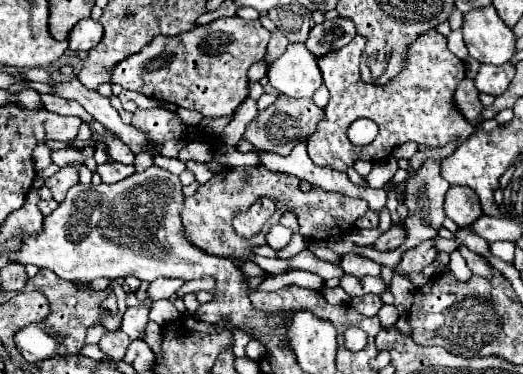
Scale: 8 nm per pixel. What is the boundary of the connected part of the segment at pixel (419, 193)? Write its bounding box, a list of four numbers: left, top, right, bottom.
[327,160,449,268]

